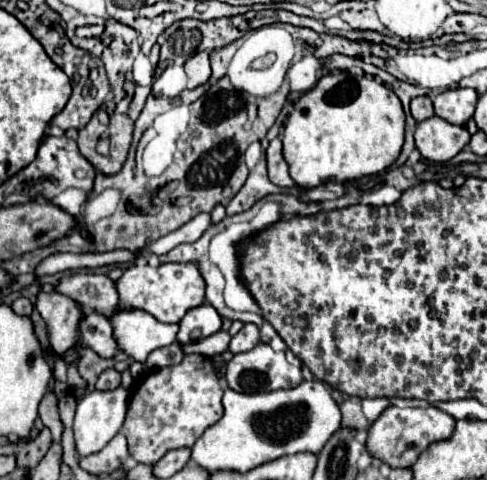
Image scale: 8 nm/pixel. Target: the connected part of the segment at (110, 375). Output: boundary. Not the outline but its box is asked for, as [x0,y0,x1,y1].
[95,368,121,390]

